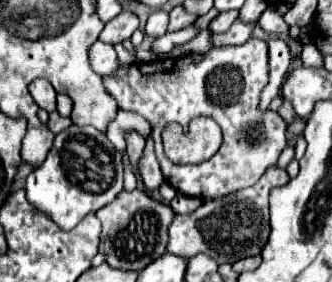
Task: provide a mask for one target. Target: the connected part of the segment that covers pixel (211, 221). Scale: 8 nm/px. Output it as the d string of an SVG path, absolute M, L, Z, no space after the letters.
M272 166L270 170L266 170L266 174L262 174L262 178L254 186L232 192L218 200L206 200L198 210L194 210L194 214L176 214L168 230L170 240L166 250L182 258L190 258L198 252L204 252L218 264L234 264L242 258L260 254L270 234L268 194L274 186L284 186L288 180L290 176L286 174L286 170Z

